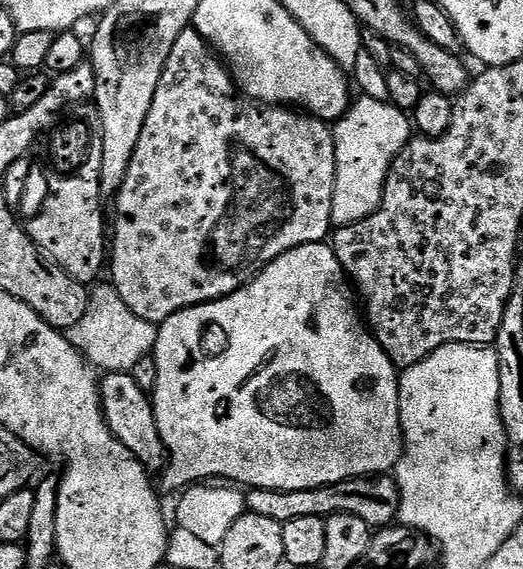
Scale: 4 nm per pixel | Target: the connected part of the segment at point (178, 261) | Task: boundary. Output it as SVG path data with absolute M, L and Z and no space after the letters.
M194 26L187 27L181 33L181 37L177 37L173 53L169 53L169 61L161 73L161 81L157 85L157 93L153 97L153 105L145 121L145 129L141 131L141 141L138 142L119 194L113 199L115 227L113 223L113 240L109 253L109 275L111 271L112 279L110 282L117 294L139 317L145 317L149 322L161 325L169 317L173 317L173 313L183 311L186 307L208 303L241 289L249 280L258 277L260 271L265 270L273 260L281 257L281 253L297 249L301 245L324 242L333 231L331 214L334 188L334 130L324 120L316 119L314 115L302 110L292 109L287 105L263 103L260 99L250 99L235 86L228 64L216 54L211 44L199 35Z

